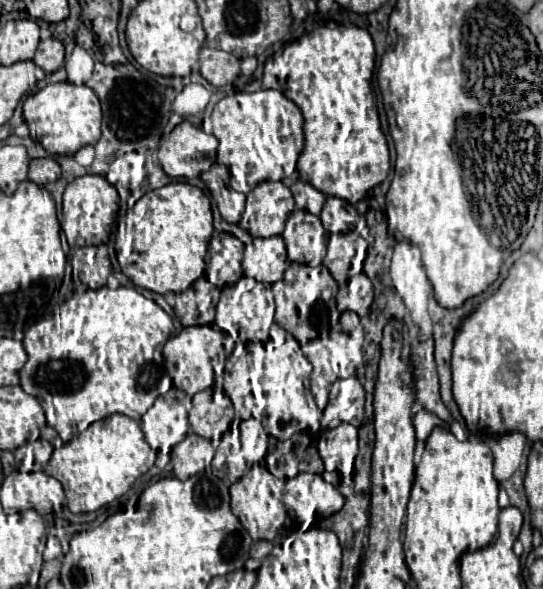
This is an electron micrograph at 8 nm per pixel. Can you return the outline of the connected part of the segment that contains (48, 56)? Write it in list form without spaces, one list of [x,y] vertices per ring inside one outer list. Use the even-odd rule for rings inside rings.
[[[56,38],[42,40],[38,44],[36,56],[34,56],[34,64],[44,68],[48,74],[56,72],[64,64],[64,46],[62,46],[62,42],[56,40]]]

